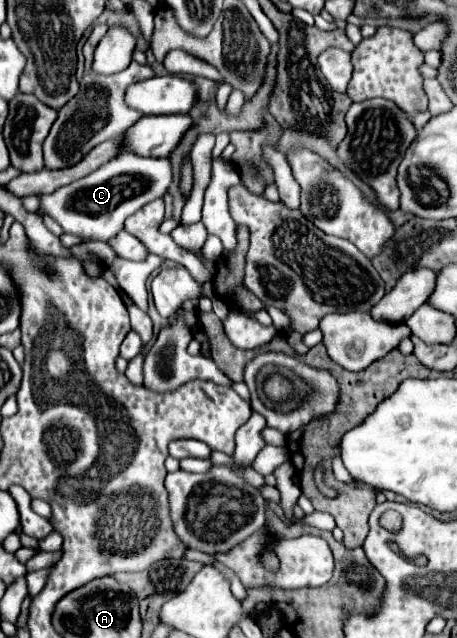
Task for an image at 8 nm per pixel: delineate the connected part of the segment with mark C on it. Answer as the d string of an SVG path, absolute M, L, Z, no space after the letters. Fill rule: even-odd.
M123 152L103 164L103 168L91 172L89 176L77 180L75 184L63 186L53 194L43 194L41 212L49 214L67 234L75 234L89 240L107 242L119 230L123 222L135 214L141 206L151 200L163 198L173 182L173 170L169 158L151 158L139 156L135 152Z

